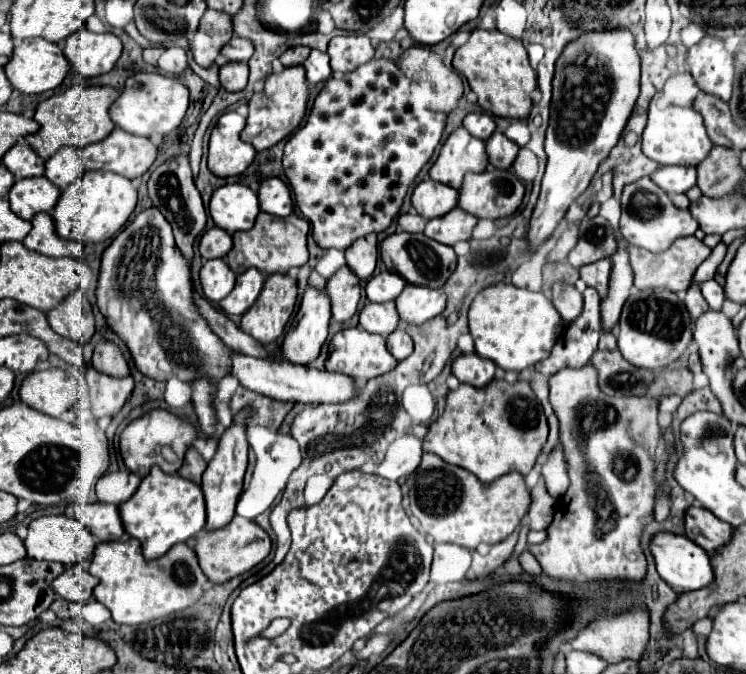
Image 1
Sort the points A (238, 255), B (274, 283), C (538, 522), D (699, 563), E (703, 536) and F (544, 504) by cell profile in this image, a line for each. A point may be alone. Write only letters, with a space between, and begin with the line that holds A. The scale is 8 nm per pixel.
A
B
C F
D
E

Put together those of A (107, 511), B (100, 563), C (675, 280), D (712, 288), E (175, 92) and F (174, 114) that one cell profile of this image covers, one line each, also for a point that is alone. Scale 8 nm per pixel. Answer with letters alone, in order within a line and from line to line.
A
B
C
D
E F

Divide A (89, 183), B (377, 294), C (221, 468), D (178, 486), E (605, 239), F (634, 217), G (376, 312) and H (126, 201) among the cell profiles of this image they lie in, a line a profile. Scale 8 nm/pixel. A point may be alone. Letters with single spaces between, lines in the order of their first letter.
A H
B
C
D
E
F
G

